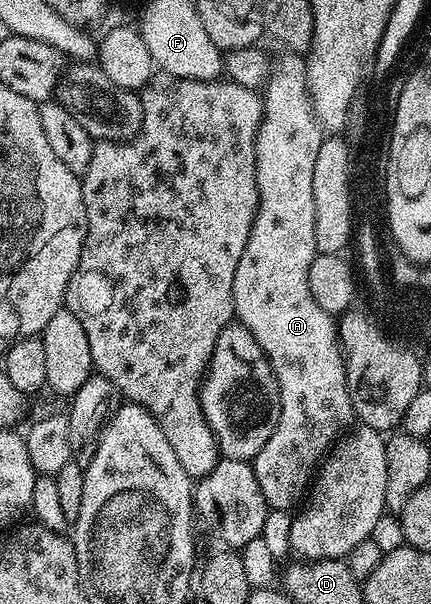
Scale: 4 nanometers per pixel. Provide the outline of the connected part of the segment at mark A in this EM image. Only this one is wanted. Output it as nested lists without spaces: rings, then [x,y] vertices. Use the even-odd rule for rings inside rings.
[[[287,52],[283,56],[279,62],[274,63],[261,96],[263,120],[255,139],[255,181],[259,209],[251,227],[249,242],[245,246],[245,254],[241,254],[241,262],[237,262],[237,274],[233,274],[233,306],[234,319],[247,328],[253,338],[257,338],[257,346],[261,346],[267,361],[273,366],[281,398],[277,426],[269,442],[261,446],[253,461],[257,486],[261,486],[261,494],[268,509],[291,510],[307,496],[317,469],[344,429],[352,423],[353,413],[347,385],[347,362],[343,346],[339,343],[336,317],[321,310],[321,306],[313,302],[313,290],[309,290],[309,266],[313,266],[313,258],[317,254],[313,162],[317,162],[317,150],[321,150],[325,132],[319,127],[311,105],[311,95],[308,94],[306,59],[300,53]]]

